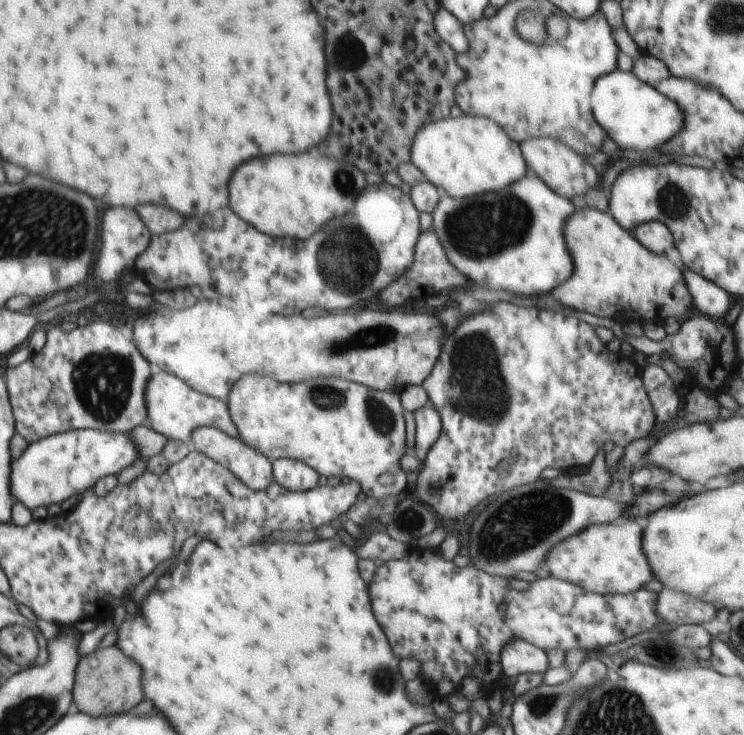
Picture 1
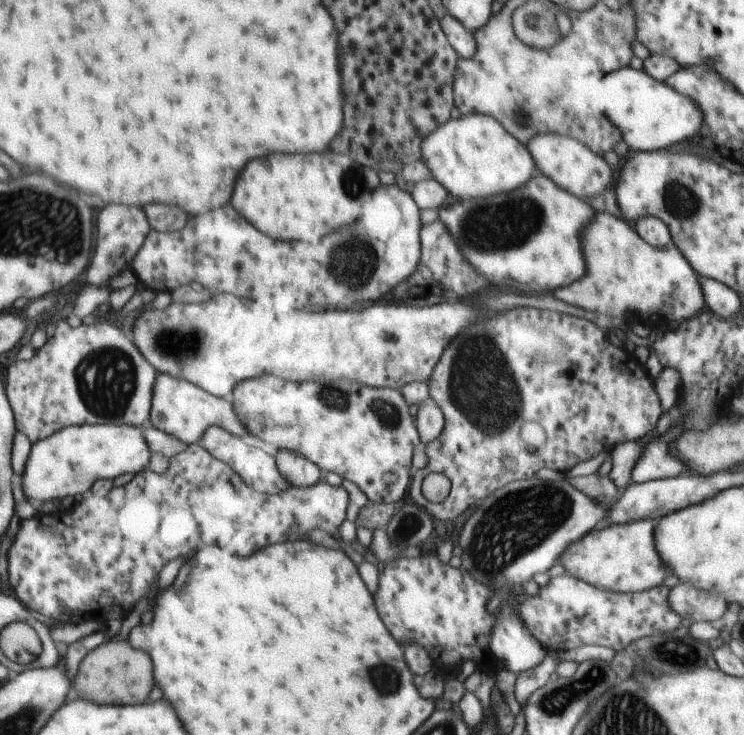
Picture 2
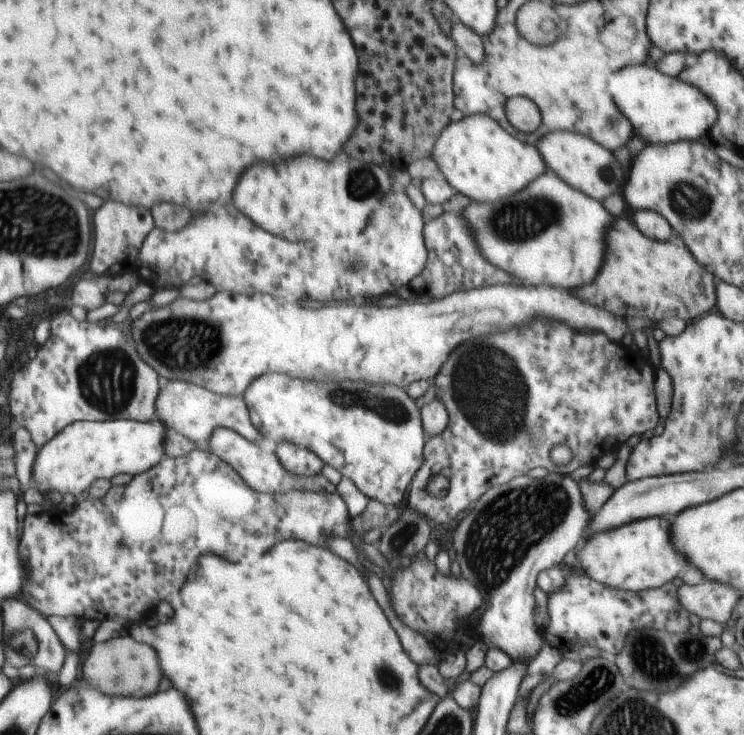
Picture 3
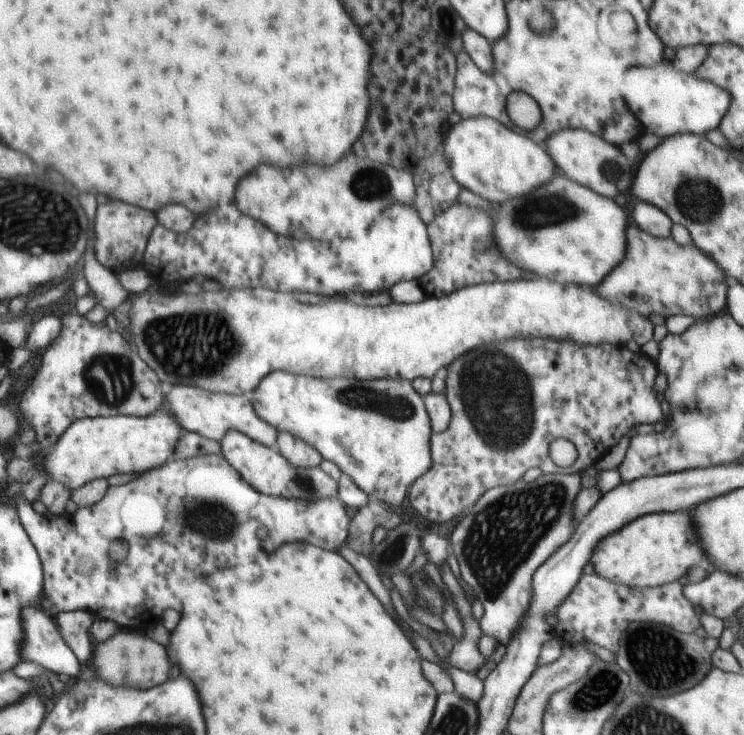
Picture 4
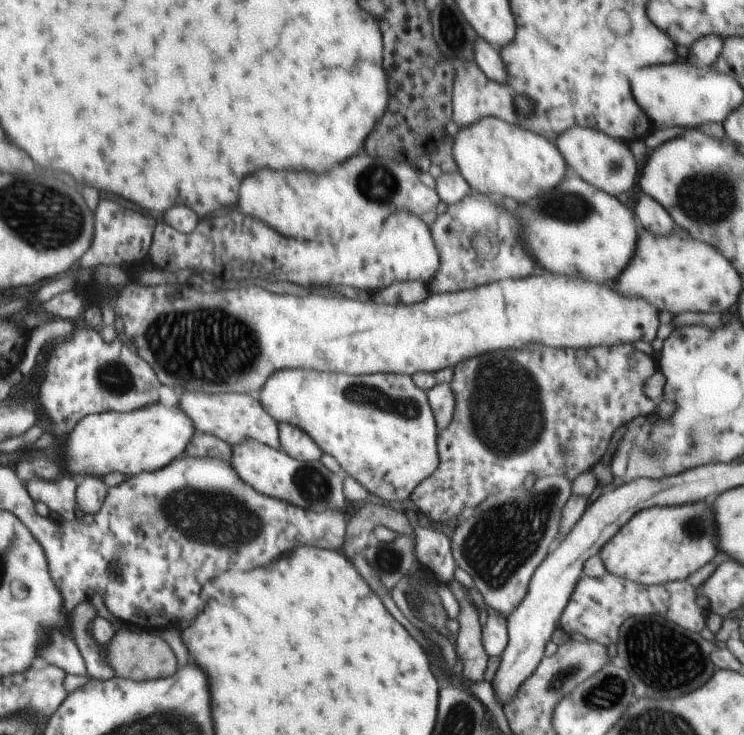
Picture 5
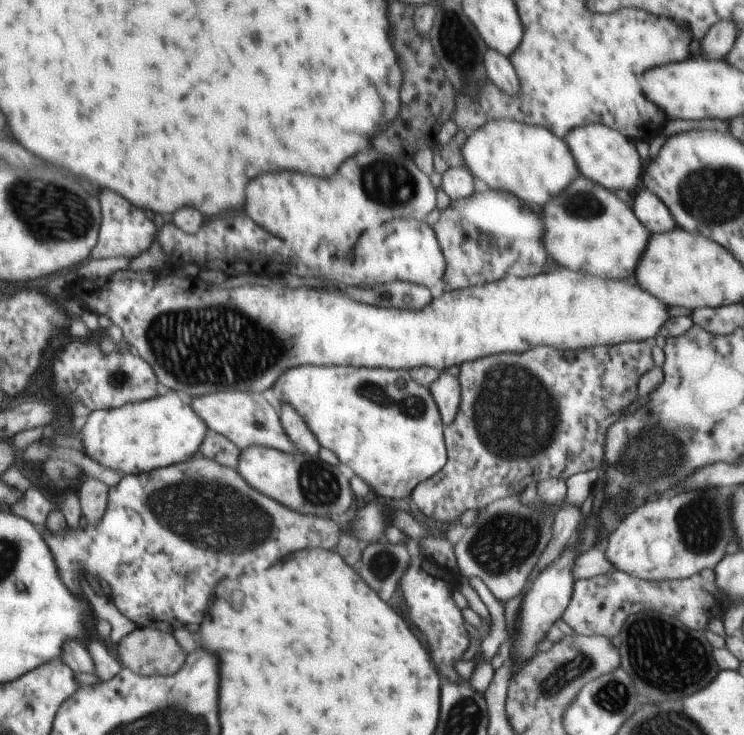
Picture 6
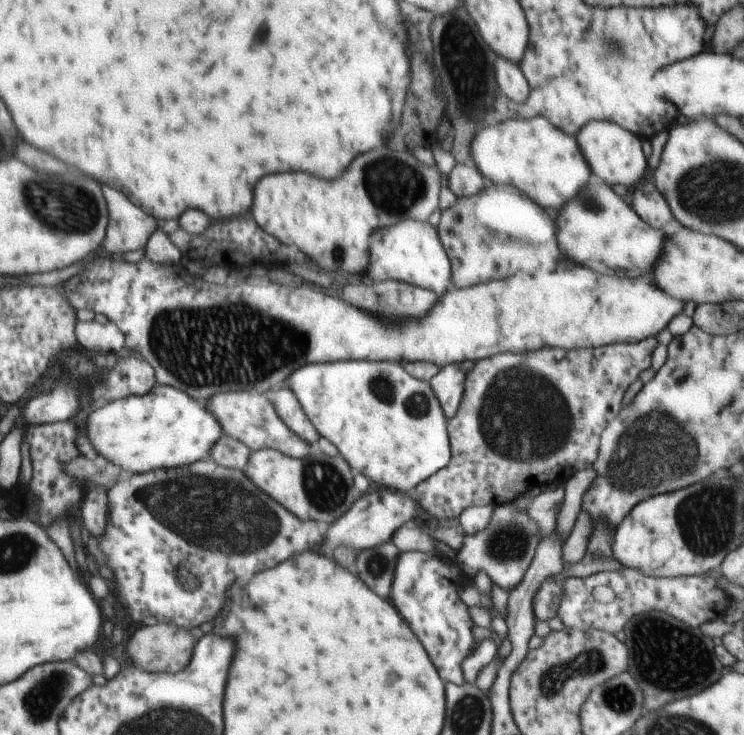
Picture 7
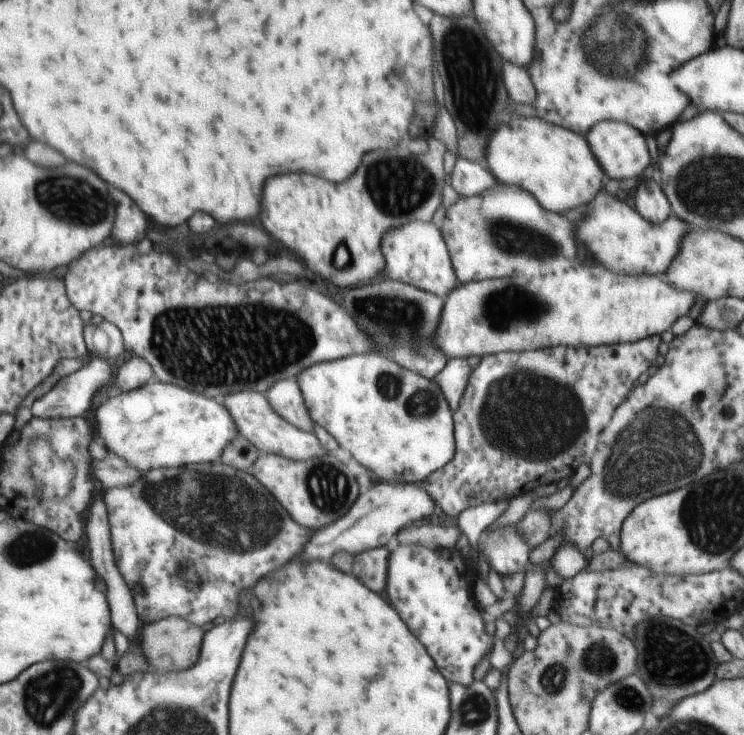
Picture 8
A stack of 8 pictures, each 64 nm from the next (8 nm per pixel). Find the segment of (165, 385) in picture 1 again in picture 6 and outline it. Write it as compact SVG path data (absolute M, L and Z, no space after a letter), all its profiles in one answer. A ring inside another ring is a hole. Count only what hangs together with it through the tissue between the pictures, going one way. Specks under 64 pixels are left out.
M222 391L204 396L196 396L189 400L192 410L206 422L208 430L226 436L238 448L250 446L266 446L286 452L296 453L296 446L290 442L287 434L282 430L282 423L278 412L268 403L262 393L244 391Z

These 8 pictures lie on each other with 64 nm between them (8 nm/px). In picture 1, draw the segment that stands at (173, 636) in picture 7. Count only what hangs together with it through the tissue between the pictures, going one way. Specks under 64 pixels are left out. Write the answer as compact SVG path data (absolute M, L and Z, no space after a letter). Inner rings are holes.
M116 646L102 648L84 656L76 665L72 696L78 710L88 710L88 714L120 714L132 710L144 698L142 666Z

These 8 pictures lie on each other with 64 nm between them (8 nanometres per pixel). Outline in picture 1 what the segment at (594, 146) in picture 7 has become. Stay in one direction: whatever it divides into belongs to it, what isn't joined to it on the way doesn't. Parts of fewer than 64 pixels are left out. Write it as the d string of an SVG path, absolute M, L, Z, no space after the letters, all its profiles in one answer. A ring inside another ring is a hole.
M534 138L520 142L520 152L526 160L528 170L532 170L536 176L544 178L542 182L552 186L550 190L555 190L556 194L563 195L564 198L574 198L588 192L590 188L597 188L600 184L602 170L597 170L586 160L585 155L574 152L570 146L556 138ZM597 171L597 172L596 172Z

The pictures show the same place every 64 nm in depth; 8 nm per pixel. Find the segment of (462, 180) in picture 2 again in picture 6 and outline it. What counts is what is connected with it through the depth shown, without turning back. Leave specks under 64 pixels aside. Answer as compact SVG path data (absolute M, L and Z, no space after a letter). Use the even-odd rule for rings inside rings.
M492 119L484 125L466 135L466 141L460 148L464 166L472 172L472 178L488 186L490 190L506 190L524 202L542 206L548 204L556 194L562 194L572 180L580 176L578 166L568 150L568 143L563 138L558 138L552 131L544 126L530 126L513 120Z

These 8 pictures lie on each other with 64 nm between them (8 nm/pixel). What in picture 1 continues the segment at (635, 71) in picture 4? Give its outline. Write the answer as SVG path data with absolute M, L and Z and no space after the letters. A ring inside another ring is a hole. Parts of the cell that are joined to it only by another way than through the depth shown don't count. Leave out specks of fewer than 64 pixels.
M616 69L612 74L598 78L596 88L602 102L594 108L594 118L620 149L636 152L654 150L664 146L684 128L684 116L680 106L676 106L676 102L660 94L659 90L654 90L647 82L636 78L632 71L620 72Z

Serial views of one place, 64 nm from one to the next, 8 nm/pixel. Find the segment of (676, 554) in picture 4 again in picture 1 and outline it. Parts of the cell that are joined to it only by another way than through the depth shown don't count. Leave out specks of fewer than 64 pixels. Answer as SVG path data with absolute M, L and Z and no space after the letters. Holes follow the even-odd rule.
M627 518L620 522L592 524L582 532L558 542L548 552L544 564L548 567L550 577L572 582L594 594L634 592L656 578L642 550L642 534L644 528Z

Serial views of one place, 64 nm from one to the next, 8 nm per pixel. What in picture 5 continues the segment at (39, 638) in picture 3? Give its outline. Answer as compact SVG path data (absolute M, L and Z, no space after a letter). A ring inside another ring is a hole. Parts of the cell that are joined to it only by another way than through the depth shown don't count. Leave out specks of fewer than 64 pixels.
M58 630L52 634L52 644L48 646L48 650L44 650L44 654L40 654L40 656L50 664L60 666L68 674L84 676L88 672L84 658L82 658L78 646L74 644L74 640L70 640L70 636L66 636Z

